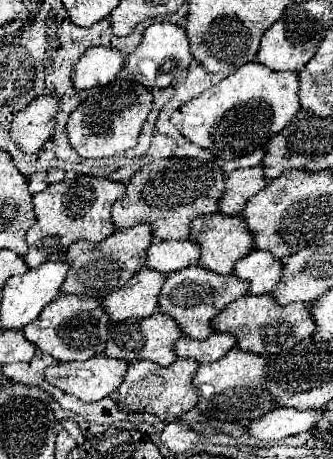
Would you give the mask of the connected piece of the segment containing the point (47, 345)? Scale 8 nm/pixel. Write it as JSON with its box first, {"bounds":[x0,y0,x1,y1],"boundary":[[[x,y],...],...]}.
{"bounds":[22,295,108,361],"boundary":[[[58,295],[52,303],[48,303],[48,307],[44,307],[40,319],[26,325],[22,333],[32,345],[36,345],[36,349],[52,355],[56,361],[86,361],[104,353],[104,343],[108,341],[108,321],[108,315],[96,299],[80,295]]]}

